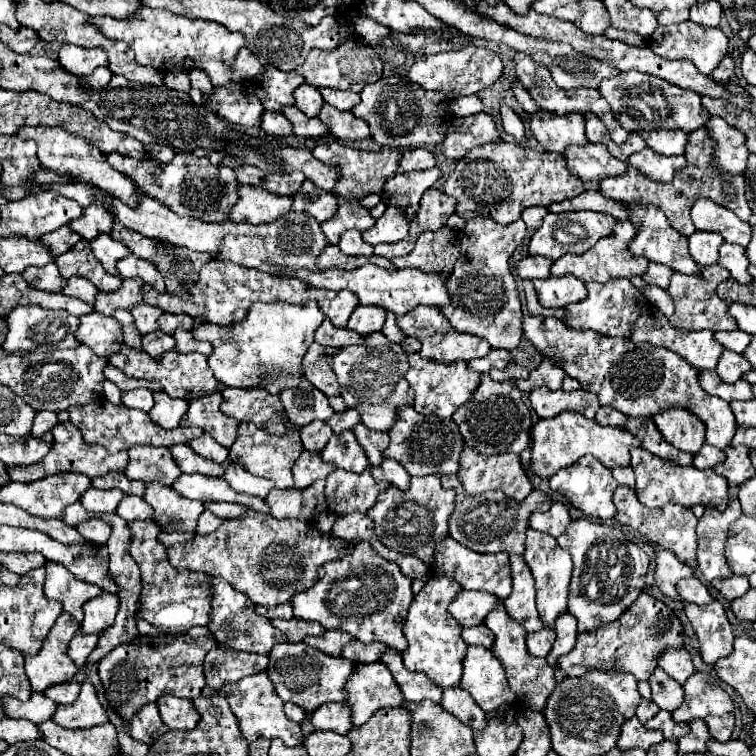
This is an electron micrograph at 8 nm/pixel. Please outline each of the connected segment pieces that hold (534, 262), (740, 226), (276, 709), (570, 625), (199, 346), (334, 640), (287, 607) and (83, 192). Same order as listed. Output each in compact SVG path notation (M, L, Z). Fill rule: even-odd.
M530 255L530 257L524 257L518 261L516 273L520 279L546 279L546 277L550 277L552 263L554 261L548 257Z
M700 199L692 207L694 227L700 231L716 231L722 233L724 241L738 243L746 247L752 237L752 225L738 219L730 209L716 205L714 201Z
M256 673L256 675L244 677L244 679L236 681L236 683L226 683L224 685L224 695L226 695L228 703L230 703L232 713L236 713L236 717L240 721L240 729L242 729L242 733L244 733L244 737L248 741L256 741L260 737L266 737L266 739L280 737L284 741L284 745L288 745L288 747L300 745L304 741L300 725L292 723L284 715L284 711L282 711L284 701L280 701L280 697L274 691L274 685L272 685L272 681L270 681L270 677L266 673Z
M566 611L566 613L560 613L558 619L556 619L554 629L556 629L556 635L558 635L558 637L556 637L556 643L554 643L552 651L550 651L548 657L546 657L546 661L548 661L552 667L556 667L556 661L558 661L560 655L572 651L572 647L576 645L578 621L576 621L576 617L570 615L568 611Z
M176 329L174 331L174 339L176 339L176 351L178 353L202 353L202 355L212 353L210 345L204 343L204 341L196 341L190 331Z
M338 629L326 631L320 637L306 637L304 639L306 645L312 645L312 647L316 647L322 653L328 653L328 655L342 655L342 647L350 641L354 641L354 637L350 633L342 633Z
M284 603L284 605L276 605L276 607L256 607L256 613L264 615L266 619L292 619L292 605Z
M76 183L76 185L54 185L54 191L58 191L60 195L78 201L80 205L90 205L92 201L92 193L96 193L96 187L86 185L86 183Z

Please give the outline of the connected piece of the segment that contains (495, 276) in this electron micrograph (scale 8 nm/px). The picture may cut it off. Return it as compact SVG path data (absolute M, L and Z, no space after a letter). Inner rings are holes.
M488 217L468 219L462 227L462 257L456 261L452 275L448 277L448 293L452 303L440 311L464 333L486 339L494 349L516 349L520 345L520 299L516 291L514 275L510 273L510 257L526 237L526 225L522 219L500 225Z

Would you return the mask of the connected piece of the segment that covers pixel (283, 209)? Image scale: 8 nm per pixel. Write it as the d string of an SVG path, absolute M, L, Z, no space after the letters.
M238 185L238 203L232 207L228 219L234 223L268 223L280 219L292 207L292 197L276 195L254 185Z

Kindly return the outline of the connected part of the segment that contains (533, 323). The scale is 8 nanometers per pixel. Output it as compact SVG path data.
M522 315L522 331L540 353L552 353L564 361L566 375L578 379L582 389L598 393L600 405L610 405L630 417L652 417L660 409L680 405L706 423L706 443L718 449L730 445L736 433L736 419L726 401L708 395L700 387L700 371L674 351L650 343L632 343L622 337L604 337L596 331L572 329L560 319Z

